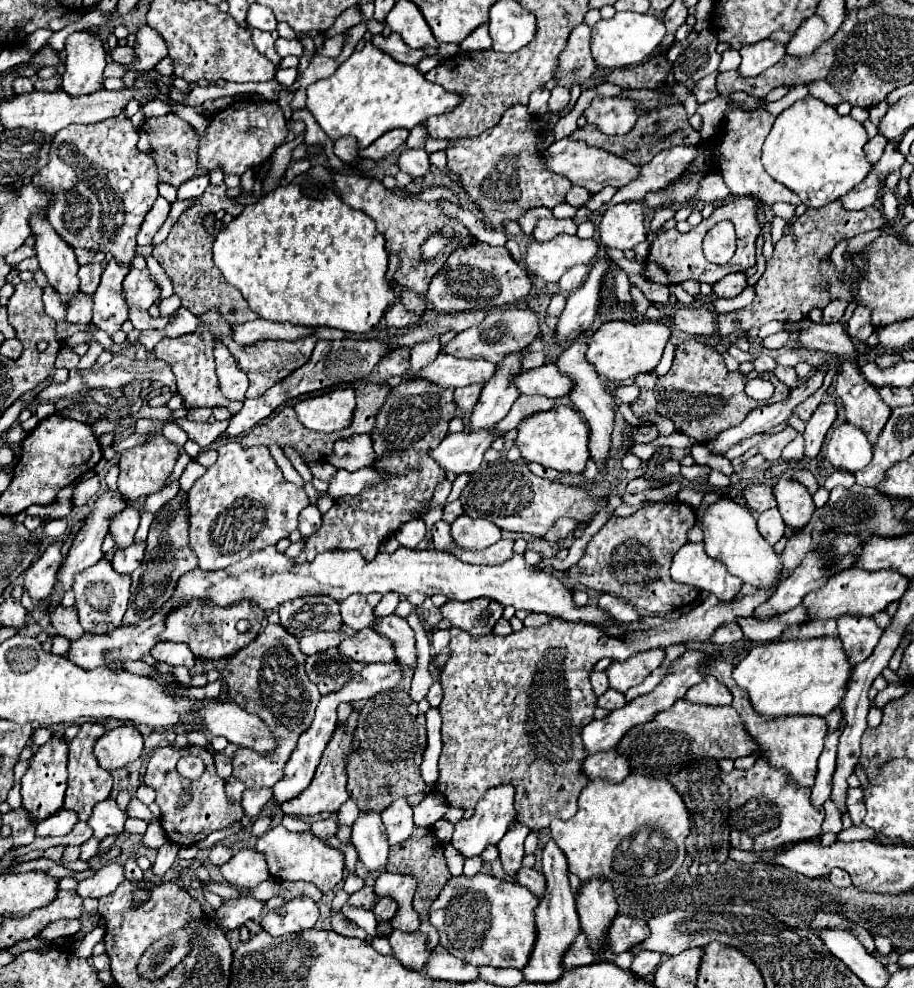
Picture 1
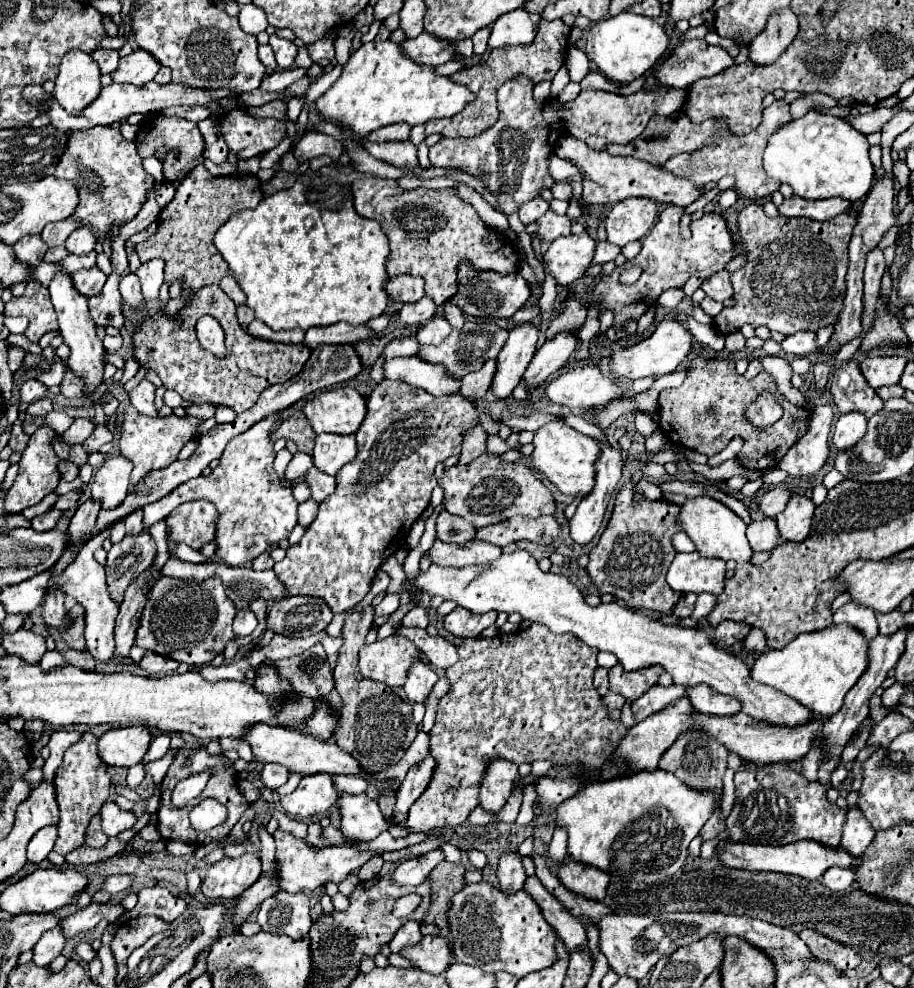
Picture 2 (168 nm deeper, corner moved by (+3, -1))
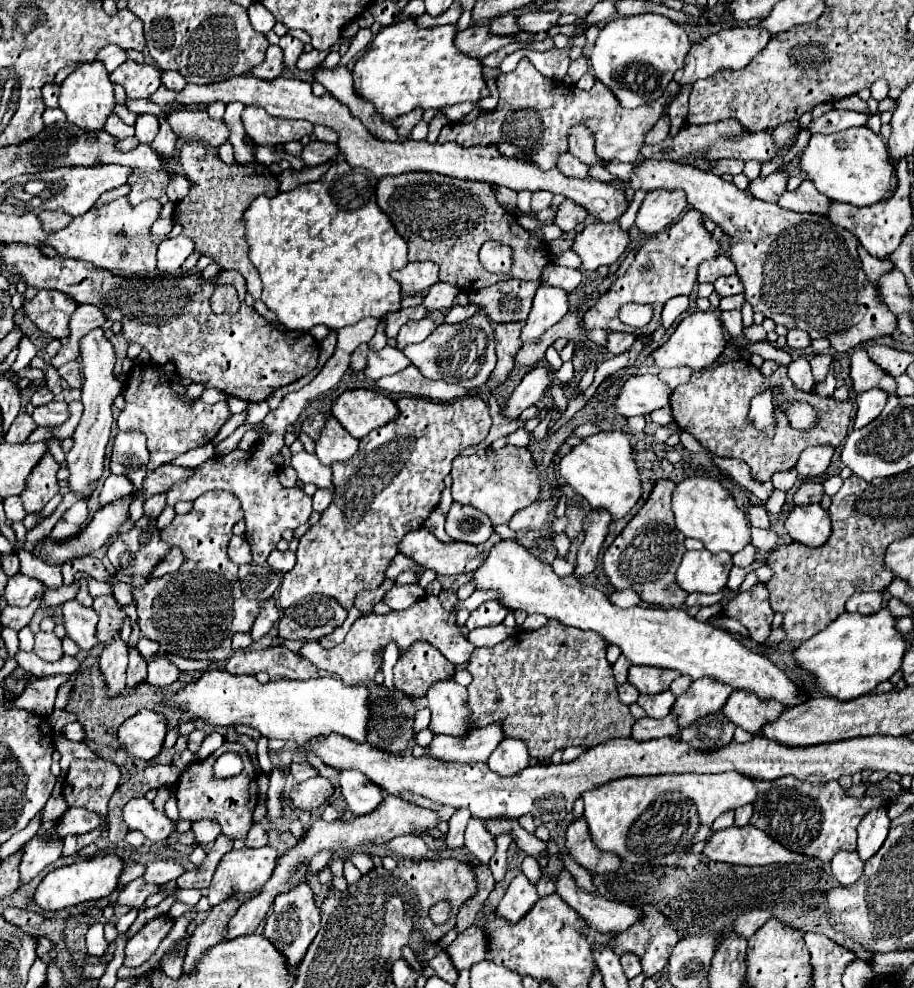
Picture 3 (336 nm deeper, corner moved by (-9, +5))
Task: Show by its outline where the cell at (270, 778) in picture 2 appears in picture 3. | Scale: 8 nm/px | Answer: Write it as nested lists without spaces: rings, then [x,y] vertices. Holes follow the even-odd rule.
[[[292,763],[290,765],[290,775],[294,777],[296,783],[300,783],[300,781],[306,781],[310,777],[316,777],[318,771],[312,765],[308,765],[308,763]]]

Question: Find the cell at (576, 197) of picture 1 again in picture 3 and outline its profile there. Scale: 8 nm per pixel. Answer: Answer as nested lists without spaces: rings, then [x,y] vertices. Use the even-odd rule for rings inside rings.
[[[564,153],[562,157],[560,157],[560,165],[558,165],[558,169],[560,169],[560,173],[564,173],[566,177],[578,177],[578,179],[590,179],[590,167],[588,165],[584,165],[584,163],[580,163],[574,155],[570,155],[570,153]]]

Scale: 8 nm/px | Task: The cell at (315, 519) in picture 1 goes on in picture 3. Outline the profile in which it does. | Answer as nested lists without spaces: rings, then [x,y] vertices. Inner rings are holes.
[[[318,489],[318,491],[314,493],[312,501],[314,501],[314,511],[322,513],[322,511],[332,503],[332,491],[328,491],[328,489]]]

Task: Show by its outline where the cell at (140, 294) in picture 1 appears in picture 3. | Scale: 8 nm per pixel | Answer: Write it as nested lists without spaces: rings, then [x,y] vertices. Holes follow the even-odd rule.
[[[178,235],[174,239],[162,241],[160,247],[158,247],[158,255],[156,255],[156,259],[158,259],[158,271],[162,275],[176,273],[182,267],[184,259],[192,251],[194,251],[194,243],[188,237],[184,237],[184,235]]]

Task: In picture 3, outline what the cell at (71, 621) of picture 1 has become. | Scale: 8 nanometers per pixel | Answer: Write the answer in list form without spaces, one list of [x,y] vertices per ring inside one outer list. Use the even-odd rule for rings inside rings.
[[[108,595],[96,597],[92,603],[92,609],[100,615],[100,621],[96,627],[96,639],[102,645],[106,645],[112,639],[112,635],[122,629],[122,619],[126,617],[126,613],[118,607],[116,599]]]

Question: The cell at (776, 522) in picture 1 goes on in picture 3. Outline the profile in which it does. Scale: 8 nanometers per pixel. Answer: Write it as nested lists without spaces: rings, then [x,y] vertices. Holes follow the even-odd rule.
[[[752,527],[752,545],[760,551],[772,551],[778,545],[778,535],[774,529]]]

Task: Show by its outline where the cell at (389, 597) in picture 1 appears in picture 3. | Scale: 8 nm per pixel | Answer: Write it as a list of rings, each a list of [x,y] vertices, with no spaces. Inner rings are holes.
[[[412,583],[412,585],[394,585],[388,591],[388,595],[384,595],[384,603],[390,609],[400,611],[400,609],[408,609],[412,603],[420,601],[424,593],[426,591],[418,583]]]

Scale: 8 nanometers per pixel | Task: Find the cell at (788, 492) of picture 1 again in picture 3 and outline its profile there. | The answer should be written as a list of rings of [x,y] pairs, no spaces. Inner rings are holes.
[[[820,503],[796,505],[786,519],[786,531],[794,541],[808,547],[820,547],[830,535],[830,515]]]

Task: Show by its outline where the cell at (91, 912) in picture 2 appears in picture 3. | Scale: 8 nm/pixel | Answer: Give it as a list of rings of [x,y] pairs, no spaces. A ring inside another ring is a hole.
[[[134,879],[132,883],[128,883],[128,885],[120,891],[116,905],[128,907],[128,909],[138,909],[138,907],[142,907],[142,903],[146,901],[146,897],[152,895],[154,891],[158,891],[156,885],[144,883],[142,879]]]

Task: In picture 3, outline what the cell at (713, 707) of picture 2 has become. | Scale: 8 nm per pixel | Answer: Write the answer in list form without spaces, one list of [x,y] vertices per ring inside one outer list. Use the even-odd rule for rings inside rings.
[[[732,691],[722,707],[722,713],[738,727],[756,735],[756,731],[760,731],[768,719],[776,719],[782,709],[784,707],[780,707],[780,703],[762,703],[762,699],[752,695],[752,691]]]

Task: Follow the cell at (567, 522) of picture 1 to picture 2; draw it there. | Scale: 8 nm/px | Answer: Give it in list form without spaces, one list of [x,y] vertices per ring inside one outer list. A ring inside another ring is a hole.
[[[516,515],[508,521],[500,521],[500,525],[488,525],[476,531],[476,539],[494,543],[498,547],[504,547],[512,541],[516,543],[520,539],[528,539],[540,545],[552,545],[558,535],[560,535],[560,525],[552,515],[544,515],[536,519]]]

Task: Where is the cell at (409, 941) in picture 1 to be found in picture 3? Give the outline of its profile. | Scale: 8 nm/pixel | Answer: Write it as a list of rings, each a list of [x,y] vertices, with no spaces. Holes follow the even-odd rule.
[[[470,927],[468,931],[462,931],[454,943],[450,943],[444,949],[452,961],[452,965],[462,971],[472,967],[472,963],[484,961],[486,951],[484,951],[484,933],[480,927]]]

